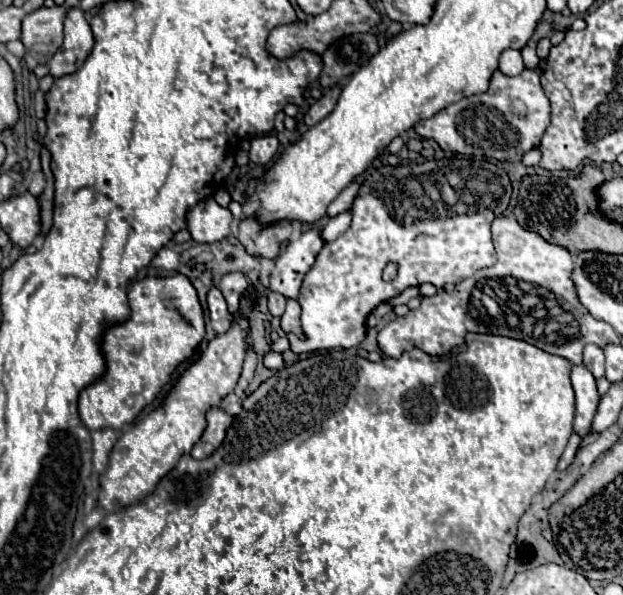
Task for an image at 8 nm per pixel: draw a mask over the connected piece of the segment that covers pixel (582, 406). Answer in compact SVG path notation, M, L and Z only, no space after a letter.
M575 364L571 368L571 384L575 390L575 424L573 430L579 436L585 436L591 428L591 420L599 406L599 392L595 386L593 374L585 368L585 364Z

